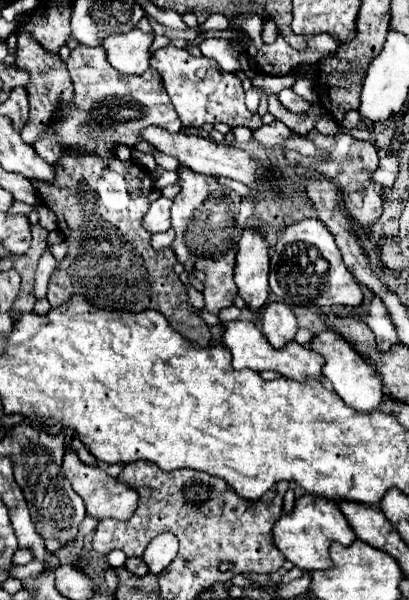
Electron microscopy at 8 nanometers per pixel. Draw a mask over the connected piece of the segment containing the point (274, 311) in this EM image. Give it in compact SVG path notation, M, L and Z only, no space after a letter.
M268 302L260 310L260 326L264 336L274 348L282 348L290 340L294 340L294 334L298 330L294 312L282 304L282 302Z

